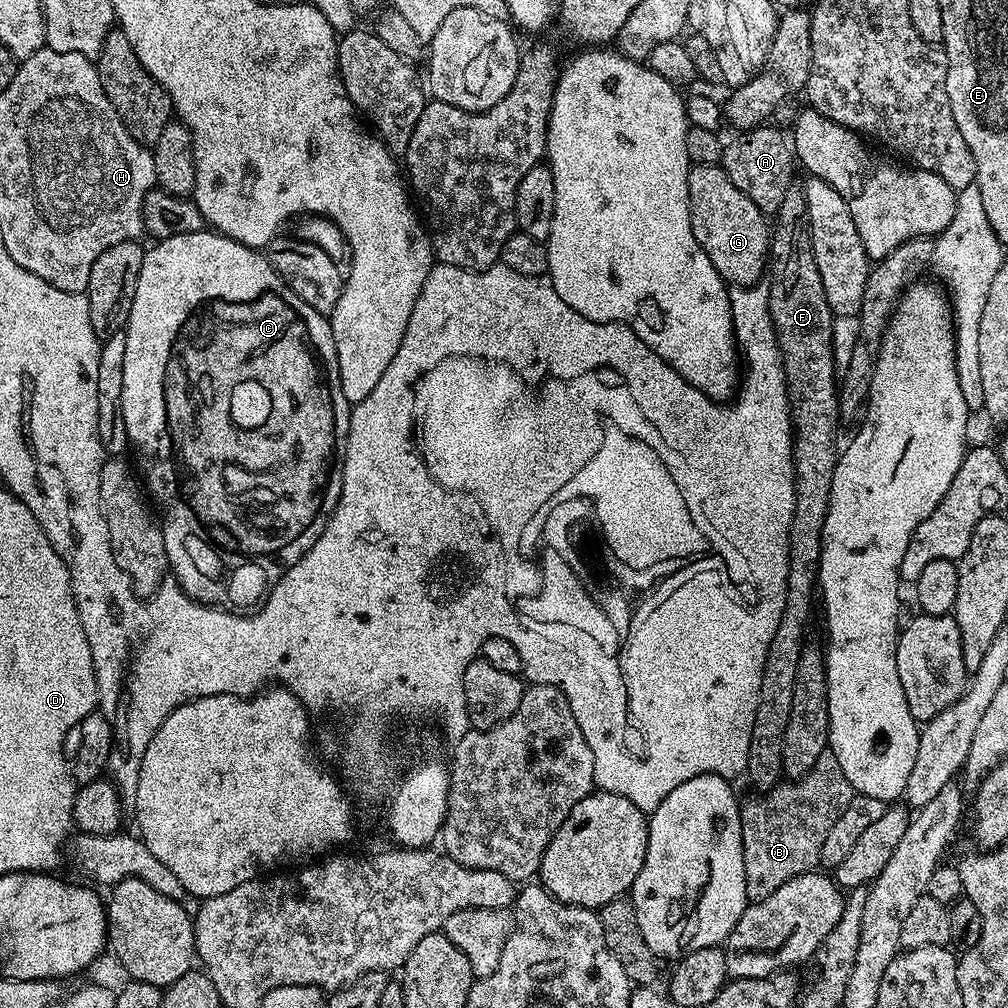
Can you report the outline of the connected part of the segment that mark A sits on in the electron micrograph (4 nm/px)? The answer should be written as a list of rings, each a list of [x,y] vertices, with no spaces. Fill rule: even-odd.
[[[757,126],[741,131],[724,146],[724,173],[765,214],[774,214],[778,206],[782,206],[786,190],[793,187],[792,164],[794,165],[794,149],[789,137],[775,126]]]

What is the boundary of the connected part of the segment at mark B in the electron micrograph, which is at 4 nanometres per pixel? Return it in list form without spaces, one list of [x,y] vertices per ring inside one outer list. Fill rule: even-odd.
[[[827,751],[822,754],[822,758],[818,758],[818,762],[814,762],[814,766],[801,780],[781,782],[768,792],[753,795],[753,800],[747,801],[745,799],[743,801],[740,810],[740,821],[742,822],[742,854],[744,855],[744,873],[746,874],[746,894],[749,901],[755,902],[774,894],[774,890],[778,890],[778,886],[782,886],[782,882],[790,882],[790,878],[798,878],[798,874],[811,872],[820,864],[822,842],[826,842],[826,834],[834,827],[834,822],[838,822],[838,817],[842,815],[842,810],[846,810],[846,806],[850,806],[853,795],[850,782],[846,782],[846,774],[842,774],[842,766],[838,766],[838,758],[834,758],[831,751]]]

